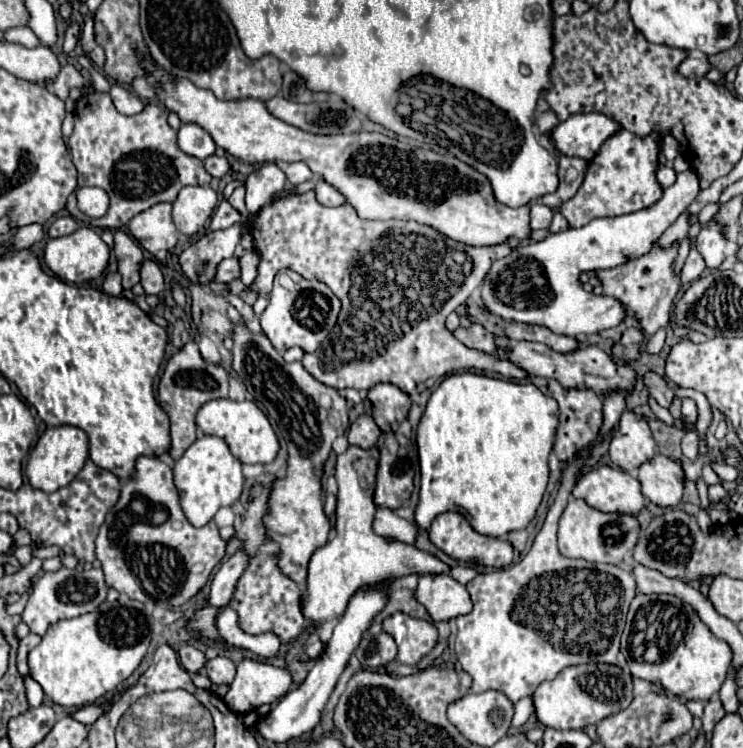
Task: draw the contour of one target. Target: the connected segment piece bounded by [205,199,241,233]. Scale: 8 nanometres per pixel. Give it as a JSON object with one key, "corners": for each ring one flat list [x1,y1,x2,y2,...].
{"corners":[[223,199,219,203,219,207,217,207,217,213,211,217,211,223,209,223,209,227,205,231,209,233,209,231,215,231,215,229,227,229,227,227,231,227,231,225,235,225,239,221,241,221,241,213,235,207,231,207,229,201]]}

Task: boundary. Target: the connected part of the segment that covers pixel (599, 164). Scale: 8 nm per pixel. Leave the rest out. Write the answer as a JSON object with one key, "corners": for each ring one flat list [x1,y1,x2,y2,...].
{"corners":[[619,129,617,133,613,133,601,145,599,153,589,161,585,179,583,179,579,191,575,193,575,197,571,197,569,201,565,201,559,207,559,211,569,221,569,227,583,227,591,219,597,219,597,217,615,217,615,215,623,215,623,213,633,213,633,211,651,207,655,201,659,201,659,197,663,195,663,189,661,189,661,185,657,183,657,177,655,177,655,171,659,167,659,151,661,151,659,139,661,139,661,135,655,133,655,131,649,133,647,137,639,137,639,135,635,135,627,129]]}

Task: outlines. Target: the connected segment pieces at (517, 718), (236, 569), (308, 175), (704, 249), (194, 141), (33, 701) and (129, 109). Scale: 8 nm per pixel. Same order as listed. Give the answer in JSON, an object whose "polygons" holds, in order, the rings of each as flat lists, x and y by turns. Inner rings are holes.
{"polygons":[[[523,697,521,701,517,701,515,703,515,715,513,715,513,727,521,727,527,719,529,719,529,715,533,713,533,701,529,699,529,697]],[[239,549,233,557,229,557,221,569,215,573,211,581,211,593,209,593,209,605,221,609,225,607,233,597,233,587,237,585,239,577,243,575,243,569,247,567,247,555,243,549]],[[289,163,285,165,285,175,289,179,291,185,299,185,303,181,309,181,309,179,315,179,315,173,305,165,305,163]],[[713,221,705,223,701,227,701,233,695,239,695,247,701,253,701,257,705,259,709,269,715,269,723,263,725,245,727,245,727,239,723,237,723,229]],[[195,123,181,125,179,147,187,155,193,155,193,157,199,157,199,159,207,159,211,153,215,153,215,143,213,143,211,135]],[[29,675,25,677,25,687,27,687,27,701,31,707,39,707,43,703,43,689,37,681,33,681]],[[111,83,111,91,109,91,115,107,119,109,119,113,123,115,135,115,139,111,143,111,143,101,129,89,121,87,119,83]]]}

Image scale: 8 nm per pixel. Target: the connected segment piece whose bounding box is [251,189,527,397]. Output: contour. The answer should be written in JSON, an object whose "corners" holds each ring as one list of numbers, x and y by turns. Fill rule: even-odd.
{"corners":[[283,189,283,197,277,199,275,205,267,205,255,215,253,241,257,253,261,255,261,265,251,289,255,289,259,295,271,291,273,277,279,269,289,267,305,279,315,277,317,281,323,281,343,301,343,311,337,327,329,333,329,339,325,339,321,349,315,353,305,353,301,361,305,371,327,387,353,387,361,391,371,389,377,383,393,383,407,395,415,397,427,387,433,387,437,379,455,371,477,369,485,373,499,373,505,379,527,377,527,373,515,369,515,365,509,361,495,361,495,357,487,353,465,347,461,341,455,341,451,331,445,329,447,315,483,283,487,271,497,259,503,259,513,251,505,243,493,247,469,247,443,237,439,231,427,225,417,225,413,221,365,221,347,201,339,207,325,207,315,199,313,191,291,195,289,189],[397,273,409,273,409,287,395,285]]}

